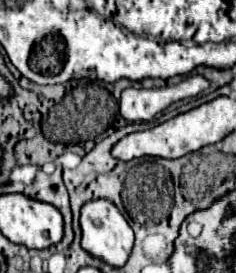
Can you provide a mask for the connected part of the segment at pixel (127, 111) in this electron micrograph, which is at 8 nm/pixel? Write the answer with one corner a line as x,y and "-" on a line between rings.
190,75
188,79
168,85
168,87
128,87
120,93
120,115
128,123
152,121
158,113
162,113
168,105
182,101
186,97
196,97
200,91
208,87
208,81
202,75

